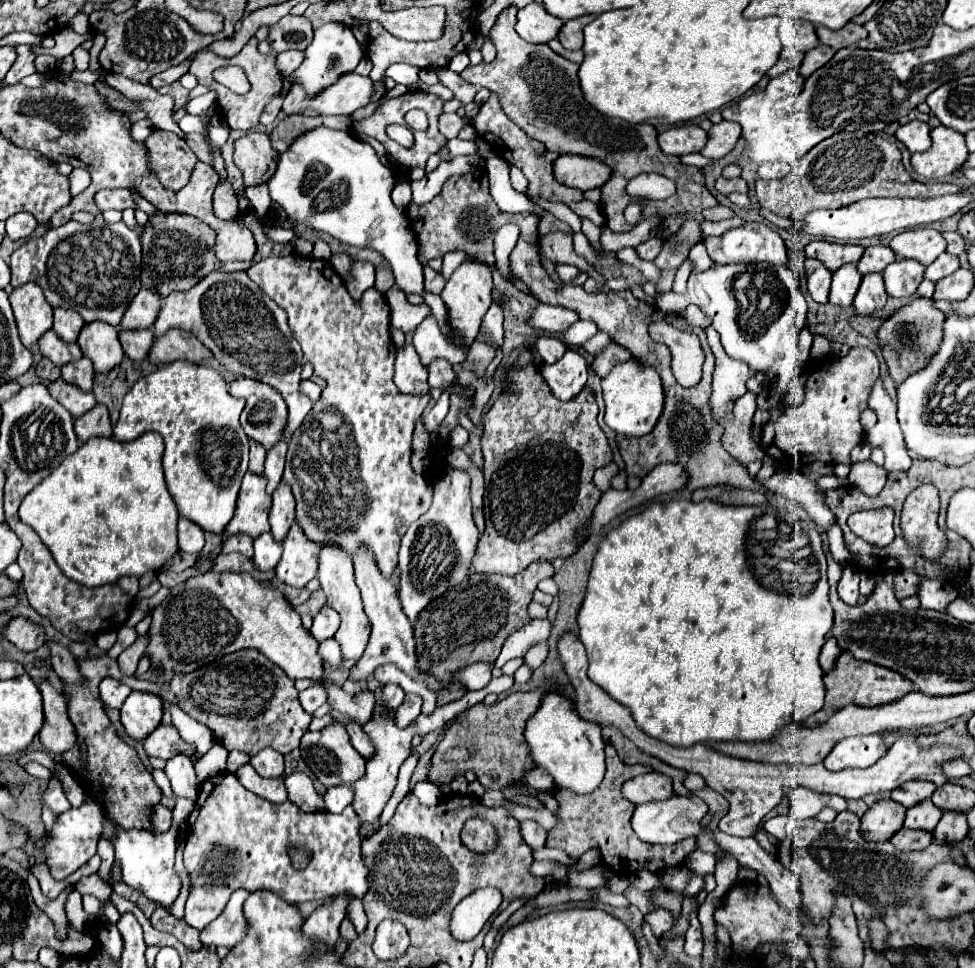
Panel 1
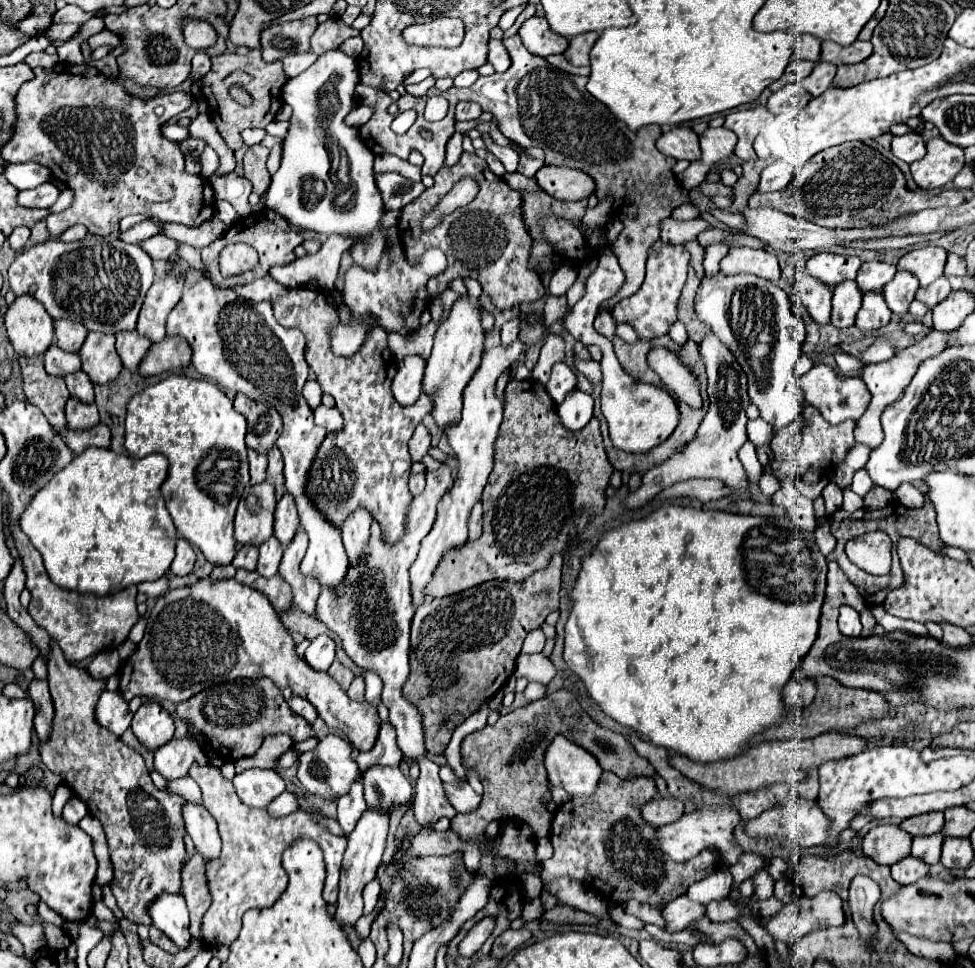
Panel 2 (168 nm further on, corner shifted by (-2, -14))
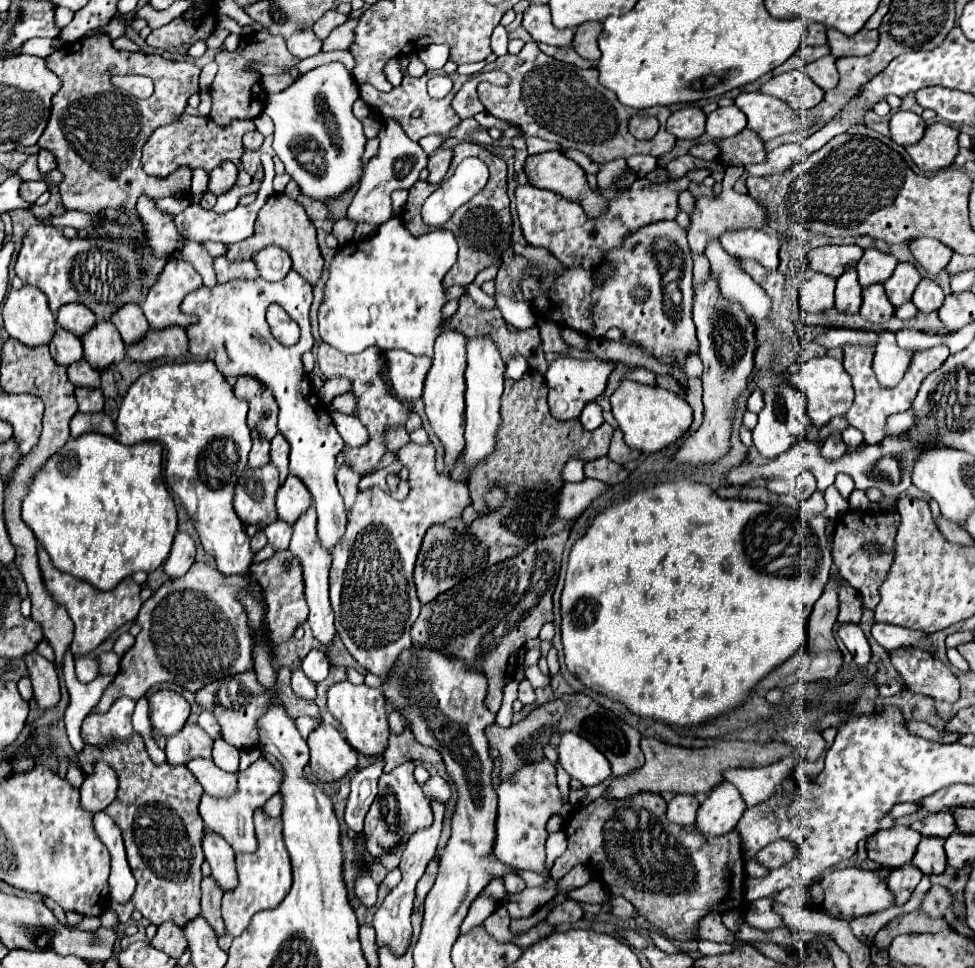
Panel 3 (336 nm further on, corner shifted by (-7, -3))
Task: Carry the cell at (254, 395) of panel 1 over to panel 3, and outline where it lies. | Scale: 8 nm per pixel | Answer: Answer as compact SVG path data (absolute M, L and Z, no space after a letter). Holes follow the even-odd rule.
M240 376L234 384L234 394L250 404L248 412L248 426L256 428L264 438L272 440L278 434L276 418L278 418L278 404L256 378Z

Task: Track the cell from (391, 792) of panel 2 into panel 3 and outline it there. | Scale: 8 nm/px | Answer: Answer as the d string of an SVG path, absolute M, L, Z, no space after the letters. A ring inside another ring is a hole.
M404 762L390 774L382 774L378 782L378 796L366 814L364 832L368 832L368 854L372 858L382 858L394 852L396 846L410 840L412 832L432 826L432 806L422 794L422 786L414 780L414 762Z

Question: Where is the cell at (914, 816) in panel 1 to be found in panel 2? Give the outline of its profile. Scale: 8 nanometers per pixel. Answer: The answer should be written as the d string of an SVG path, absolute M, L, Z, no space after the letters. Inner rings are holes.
M925 835L919 839L913 839L913 849L911 855L919 857L921 861L933 865L939 861L941 855L941 843L943 843L943 835Z

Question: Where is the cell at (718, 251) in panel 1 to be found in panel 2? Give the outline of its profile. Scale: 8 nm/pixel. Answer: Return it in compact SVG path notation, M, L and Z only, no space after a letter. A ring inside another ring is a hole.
M731 247L731 251L721 261L721 273L723 275L751 273L769 281L779 281L781 277L777 257L765 249L751 247Z

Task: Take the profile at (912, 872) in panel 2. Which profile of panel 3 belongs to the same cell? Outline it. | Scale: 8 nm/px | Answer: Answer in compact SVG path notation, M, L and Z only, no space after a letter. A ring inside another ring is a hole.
M904 864L902 868L894 868L890 872L886 884L888 884L890 892L894 894L896 906L904 906L910 900L910 894L918 886L920 878L922 878L922 872L912 864Z

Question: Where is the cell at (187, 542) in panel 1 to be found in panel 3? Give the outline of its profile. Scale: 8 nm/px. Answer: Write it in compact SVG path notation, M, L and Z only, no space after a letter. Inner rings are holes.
M178 532L170 550L170 556L166 558L162 570L170 578L178 578L188 572L188 568L194 564L194 540L186 532Z

